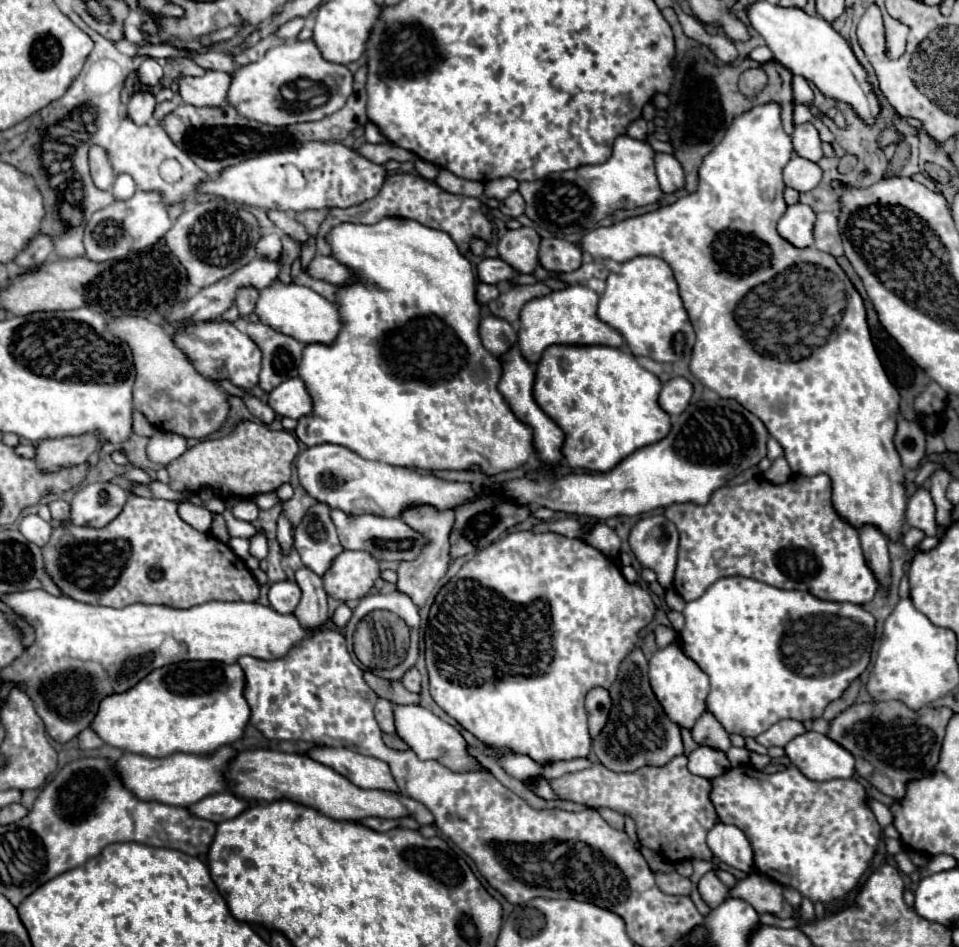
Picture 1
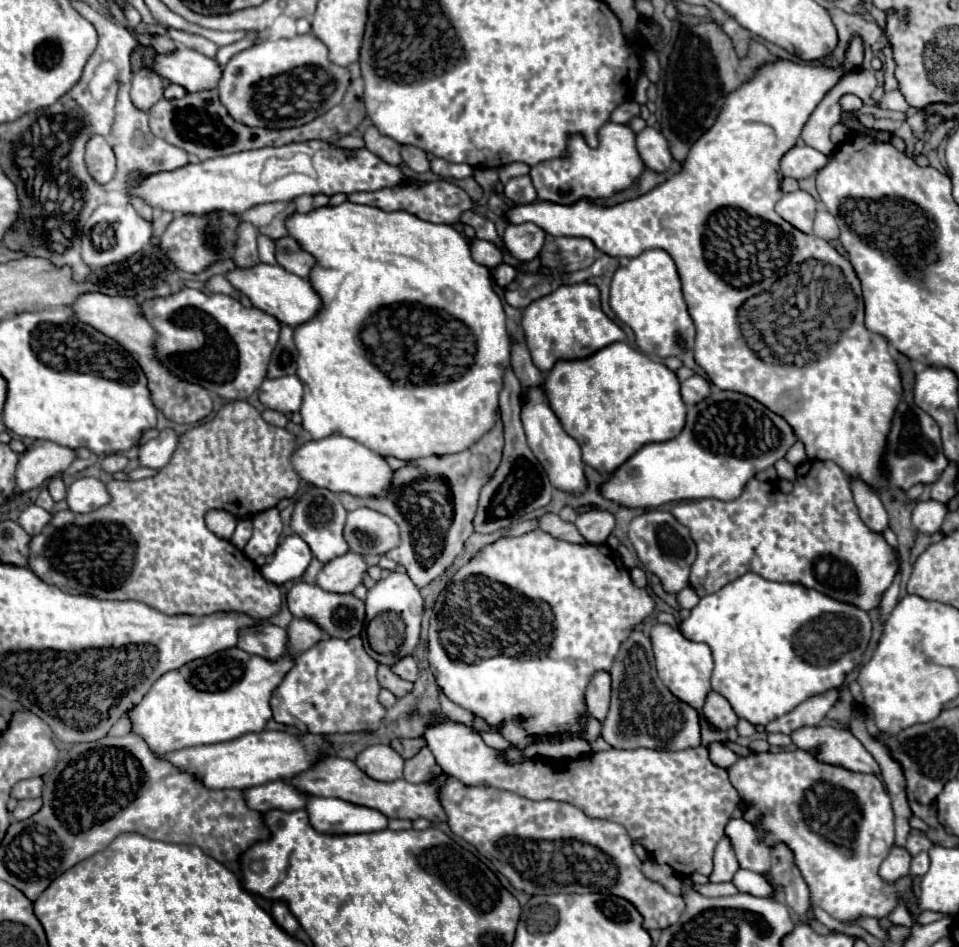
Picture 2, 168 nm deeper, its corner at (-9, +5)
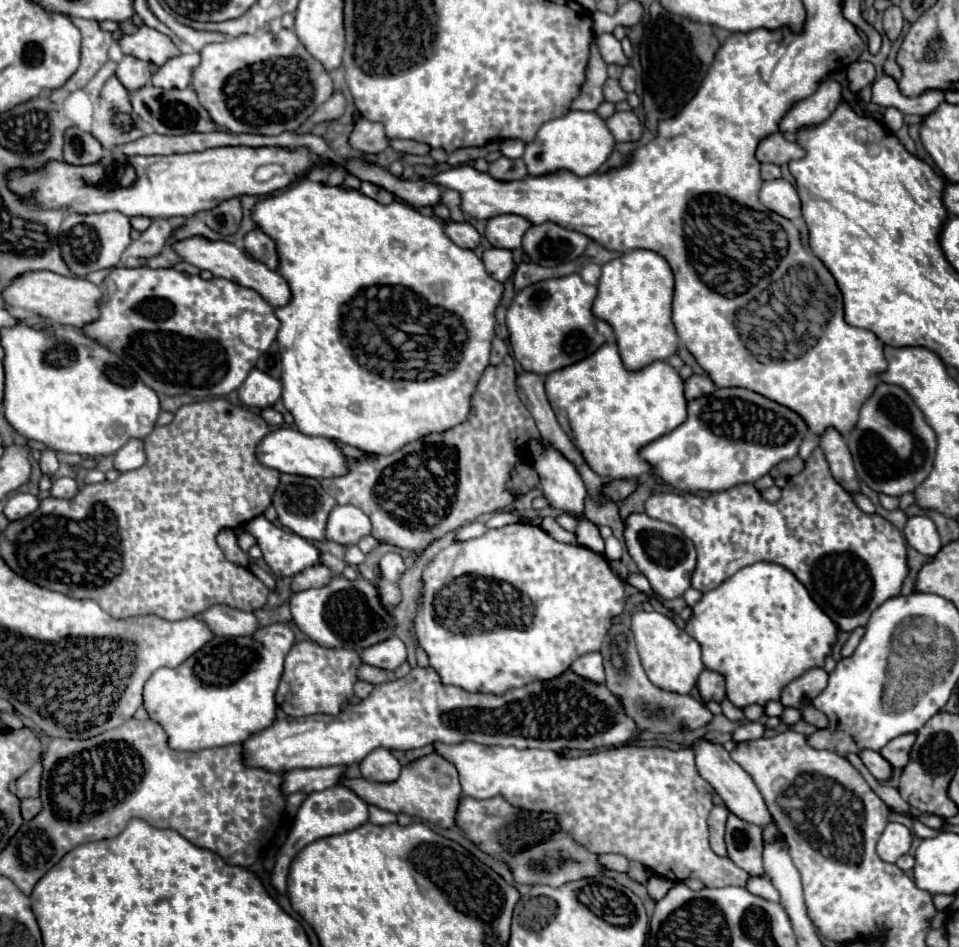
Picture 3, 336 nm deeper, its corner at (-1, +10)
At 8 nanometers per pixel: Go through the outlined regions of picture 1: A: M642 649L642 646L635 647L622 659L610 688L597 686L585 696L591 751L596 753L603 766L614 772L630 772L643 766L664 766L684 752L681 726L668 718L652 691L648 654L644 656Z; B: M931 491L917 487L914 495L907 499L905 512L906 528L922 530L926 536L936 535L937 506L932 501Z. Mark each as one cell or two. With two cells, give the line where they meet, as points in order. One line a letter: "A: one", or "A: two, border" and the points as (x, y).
A: two, border (607, 689), (610, 699), (608, 715), (605, 724), (592, 739)
B: one

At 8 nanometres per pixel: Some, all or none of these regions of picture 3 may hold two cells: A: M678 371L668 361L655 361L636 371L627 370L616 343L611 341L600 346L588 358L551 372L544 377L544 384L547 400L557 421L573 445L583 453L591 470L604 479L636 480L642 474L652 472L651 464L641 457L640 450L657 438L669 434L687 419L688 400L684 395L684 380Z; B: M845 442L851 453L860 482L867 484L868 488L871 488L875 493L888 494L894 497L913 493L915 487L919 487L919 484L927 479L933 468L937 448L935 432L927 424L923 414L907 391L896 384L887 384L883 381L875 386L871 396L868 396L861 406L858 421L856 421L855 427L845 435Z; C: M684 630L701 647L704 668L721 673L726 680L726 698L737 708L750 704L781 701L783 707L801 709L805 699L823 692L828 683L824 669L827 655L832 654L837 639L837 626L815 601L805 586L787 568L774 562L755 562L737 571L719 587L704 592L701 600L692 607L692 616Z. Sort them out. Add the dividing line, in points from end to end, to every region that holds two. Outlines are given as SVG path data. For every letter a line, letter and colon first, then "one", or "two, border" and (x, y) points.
A: one
B: one
C: two, border (823, 667), (810, 667), (795, 677), (780, 692), (780, 700)

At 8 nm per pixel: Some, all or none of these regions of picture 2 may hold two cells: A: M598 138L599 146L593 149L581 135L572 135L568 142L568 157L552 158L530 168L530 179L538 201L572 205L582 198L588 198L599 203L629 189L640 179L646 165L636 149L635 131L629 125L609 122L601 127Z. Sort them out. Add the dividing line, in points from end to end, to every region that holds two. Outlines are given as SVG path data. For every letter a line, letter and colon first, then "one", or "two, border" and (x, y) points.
A: one

